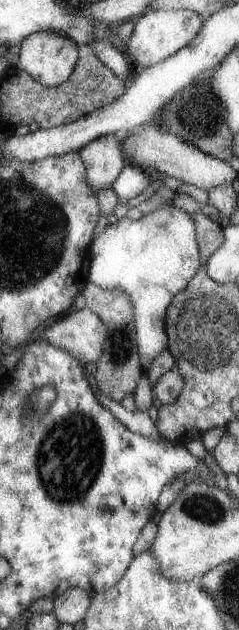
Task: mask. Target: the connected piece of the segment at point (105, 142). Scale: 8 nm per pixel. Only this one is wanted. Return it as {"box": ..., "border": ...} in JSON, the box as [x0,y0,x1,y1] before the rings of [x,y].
{"box":[76,133,126,193],"border":[[[114,133],[102,135],[76,151],[84,165],[87,183],[94,193],[101,188],[111,187],[126,163],[121,136]]]}

